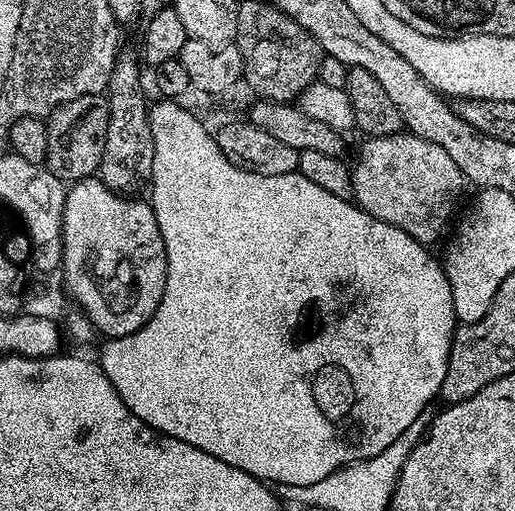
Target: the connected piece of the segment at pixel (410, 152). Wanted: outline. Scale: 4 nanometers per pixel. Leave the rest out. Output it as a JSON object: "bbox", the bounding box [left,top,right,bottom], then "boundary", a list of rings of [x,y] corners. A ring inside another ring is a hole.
{"bbox":[351,132,467,244],"boundary":[[[402,132],[378,138],[366,137],[365,143],[357,150],[357,159],[351,162],[353,176],[352,201],[371,216],[383,220],[387,224],[395,224],[395,228],[403,228],[407,236],[417,242],[433,244],[433,241],[445,230],[453,209],[457,206],[457,197],[461,189],[467,186],[467,179],[461,173],[459,164],[439,148],[439,144],[431,144],[431,140],[423,140],[419,136]]]}

